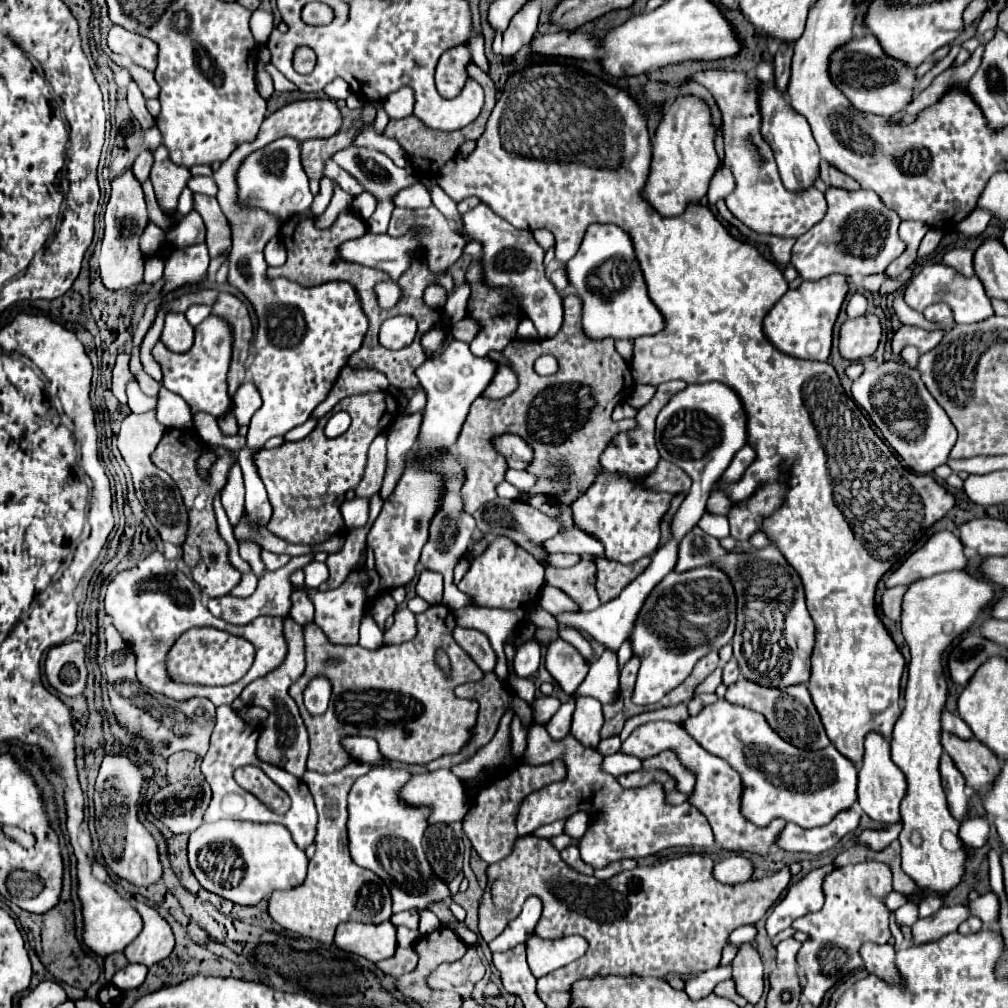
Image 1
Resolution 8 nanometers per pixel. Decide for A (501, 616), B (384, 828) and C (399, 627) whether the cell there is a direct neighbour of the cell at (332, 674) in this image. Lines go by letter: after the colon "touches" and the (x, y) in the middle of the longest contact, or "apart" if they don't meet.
A: touches (454, 618)
B: touches (402, 764)
C: touches (406, 640)

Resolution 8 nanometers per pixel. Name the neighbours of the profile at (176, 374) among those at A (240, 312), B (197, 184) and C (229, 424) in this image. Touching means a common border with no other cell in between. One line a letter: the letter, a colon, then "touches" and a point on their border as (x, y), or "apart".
A: touches (231, 353)
B: apart
C: touches (225, 414)

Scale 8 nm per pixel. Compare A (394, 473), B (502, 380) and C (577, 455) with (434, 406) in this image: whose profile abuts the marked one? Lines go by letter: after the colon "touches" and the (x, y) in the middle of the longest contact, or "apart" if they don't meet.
A: touches (418, 430)
B: touches (491, 381)
C: touches (464, 420)

